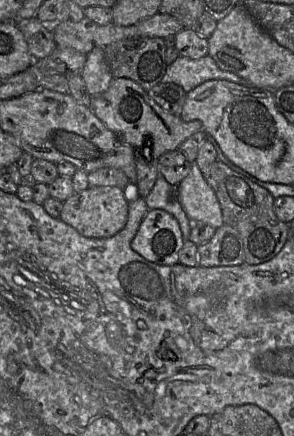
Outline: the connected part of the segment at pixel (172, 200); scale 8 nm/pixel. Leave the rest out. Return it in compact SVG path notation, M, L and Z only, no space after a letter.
M159 175L155 185L144 198L149 209L162 209L172 214L180 225L185 240L189 240L192 222L185 213L178 197L177 188Z

